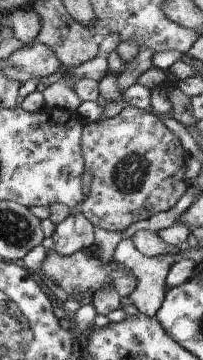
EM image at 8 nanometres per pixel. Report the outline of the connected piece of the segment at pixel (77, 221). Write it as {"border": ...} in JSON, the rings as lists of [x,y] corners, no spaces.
{"border":[[[76,206],[70,215],[55,227],[51,238],[54,241],[54,253],[69,255],[79,250],[86,250],[94,244],[95,226]]]}

